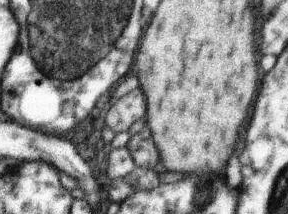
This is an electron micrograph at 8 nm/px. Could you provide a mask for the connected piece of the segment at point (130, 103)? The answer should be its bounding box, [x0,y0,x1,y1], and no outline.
[105,89,145,135]

